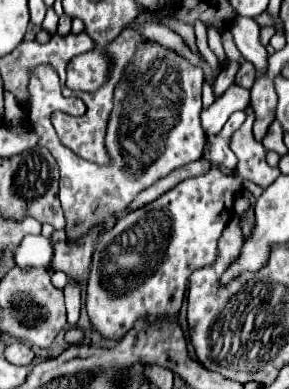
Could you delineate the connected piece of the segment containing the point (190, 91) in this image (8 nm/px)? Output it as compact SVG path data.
M149 40L139 44L139 52L135 52L131 64L123 72L123 80L115 86L115 108L109 116L105 140L111 166L91 164L59 142L55 128L49 122L53 110L83 116L87 107L81 98L65 98L61 94L59 74L49 64L35 68L27 88L31 94L31 128L39 134L39 144L51 150L61 170L59 198L67 218L69 240L77 240L99 222L105 224L103 230L111 228L117 216L125 216L127 204L141 190L203 156L203 148L207 144L199 118L203 72L181 54L161 46L159 42Z

